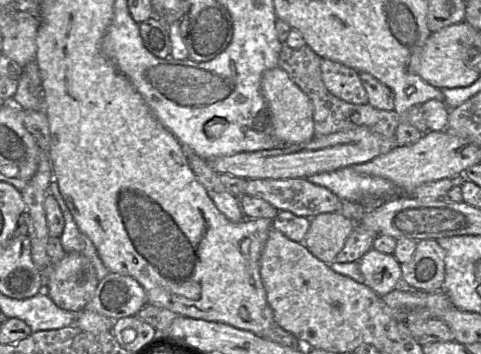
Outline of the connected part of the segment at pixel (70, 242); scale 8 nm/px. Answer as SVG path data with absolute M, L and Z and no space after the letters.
M52 181L49 193L57 201L64 218L64 228L59 237L60 243L66 253L80 253L92 263L98 281L101 281L110 271L101 261L92 241L77 227L62 195L60 194L56 181Z

